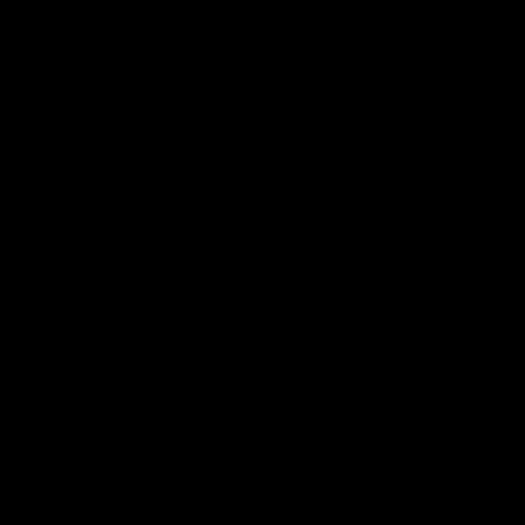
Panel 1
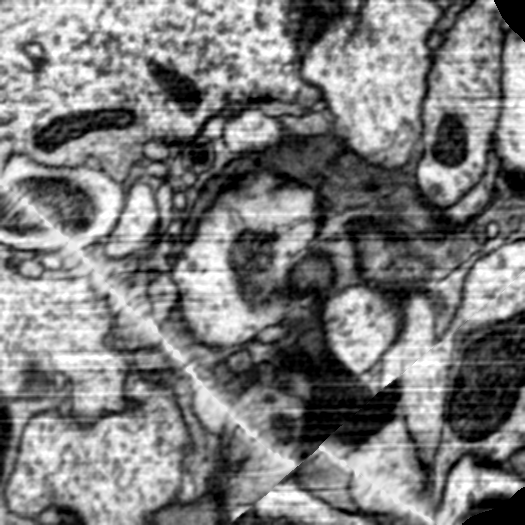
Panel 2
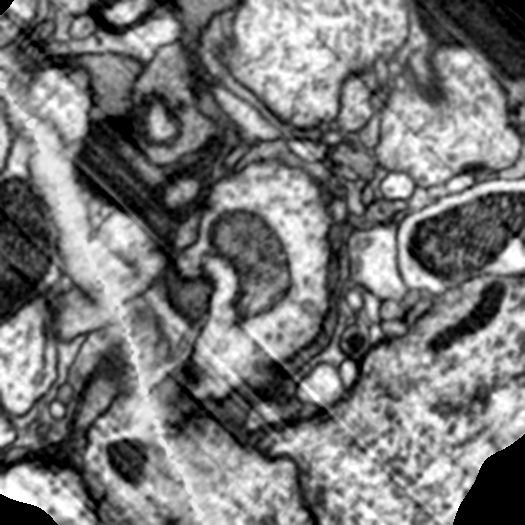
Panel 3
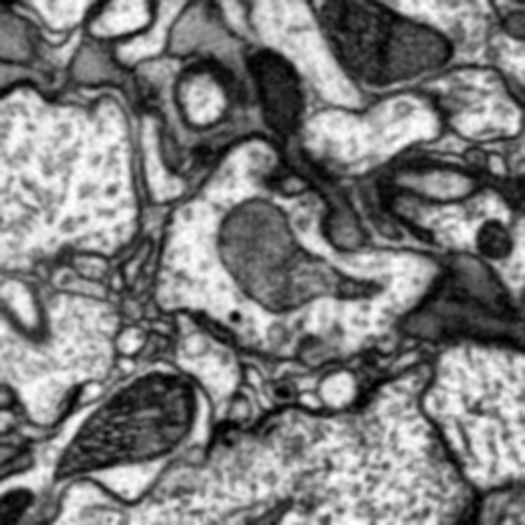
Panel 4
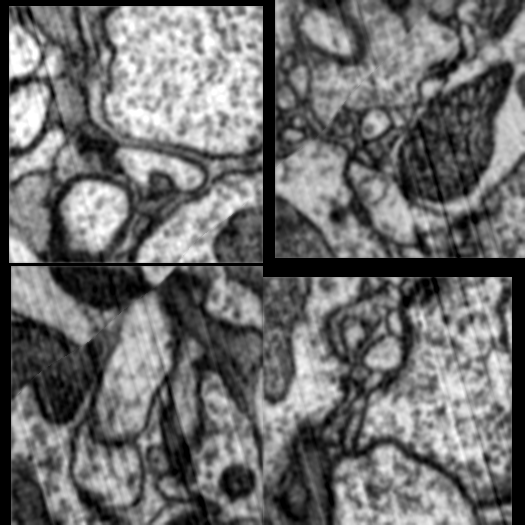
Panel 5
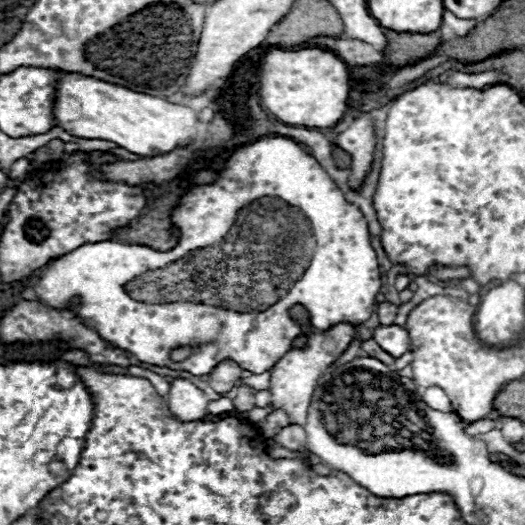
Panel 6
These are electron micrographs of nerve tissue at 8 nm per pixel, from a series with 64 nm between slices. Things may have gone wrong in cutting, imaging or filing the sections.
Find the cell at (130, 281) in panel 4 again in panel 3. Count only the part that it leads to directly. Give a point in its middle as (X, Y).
(308, 149)

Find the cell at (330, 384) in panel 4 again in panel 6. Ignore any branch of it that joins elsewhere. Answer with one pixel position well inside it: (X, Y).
(186, 402)

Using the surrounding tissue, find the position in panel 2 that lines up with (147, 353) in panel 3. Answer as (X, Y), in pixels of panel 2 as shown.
(385, 228)

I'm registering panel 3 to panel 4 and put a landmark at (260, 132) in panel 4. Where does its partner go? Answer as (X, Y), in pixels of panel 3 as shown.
(150, 186)

